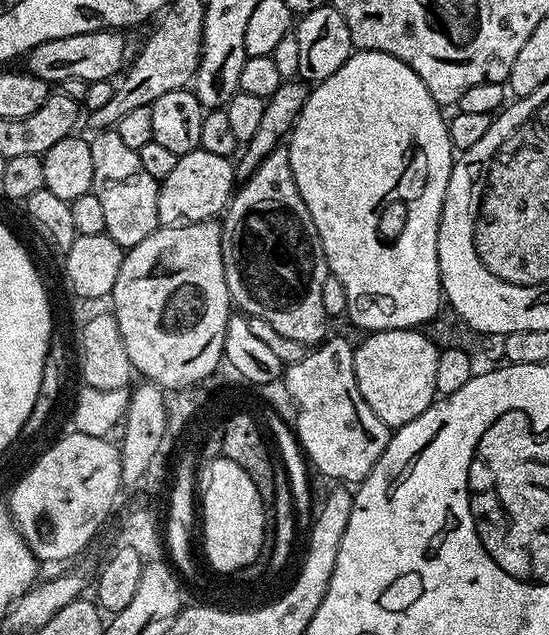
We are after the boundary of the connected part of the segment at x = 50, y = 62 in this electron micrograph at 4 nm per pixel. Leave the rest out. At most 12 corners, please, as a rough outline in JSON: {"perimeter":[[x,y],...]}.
{"perimeter":[[101,30],[42,42],[27,71],[50,86],[112,80],[123,35]]}

